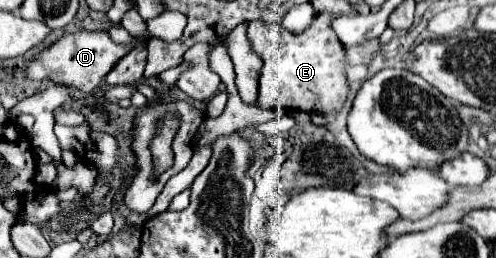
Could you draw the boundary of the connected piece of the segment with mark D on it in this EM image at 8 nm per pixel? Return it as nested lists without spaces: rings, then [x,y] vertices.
[[[77,32],[77,34],[67,34],[53,46],[45,48],[35,56],[31,66],[25,70],[29,80],[43,80],[43,78],[53,78],[57,84],[67,84],[75,90],[81,92],[91,92],[93,88],[99,86],[99,82],[105,78],[105,74],[115,66],[119,58],[123,58],[141,38],[137,38],[129,46],[119,46],[115,44],[107,32]]]

